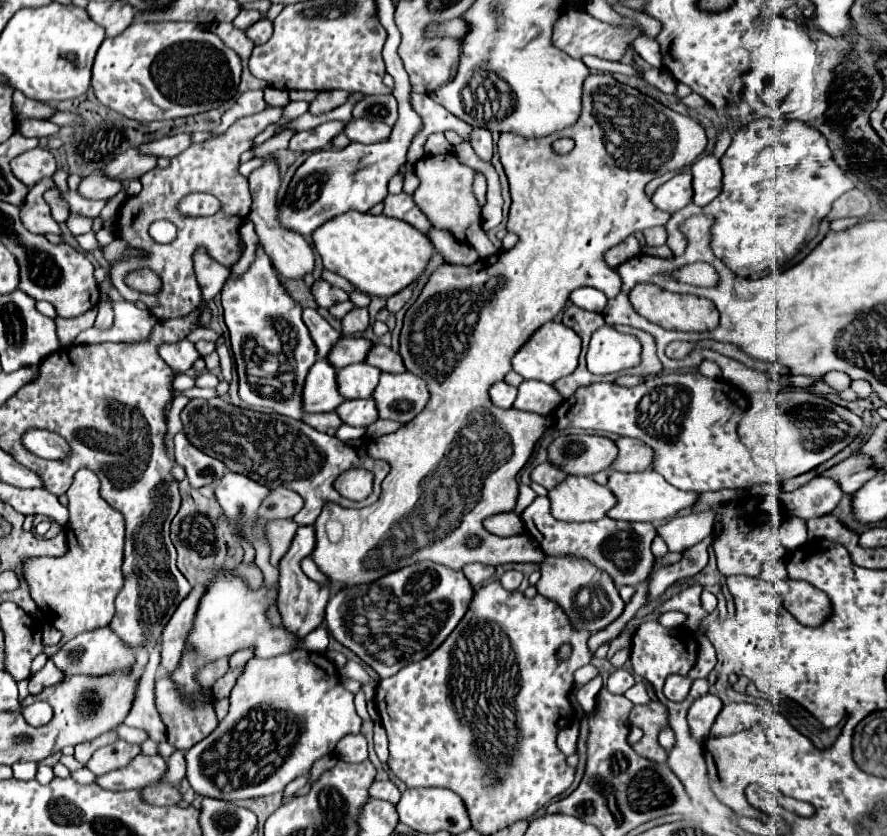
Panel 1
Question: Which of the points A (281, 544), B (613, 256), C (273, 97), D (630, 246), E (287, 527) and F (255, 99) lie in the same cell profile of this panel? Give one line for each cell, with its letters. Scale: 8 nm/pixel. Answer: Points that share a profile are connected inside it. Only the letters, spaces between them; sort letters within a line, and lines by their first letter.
A E
B D
C
F

